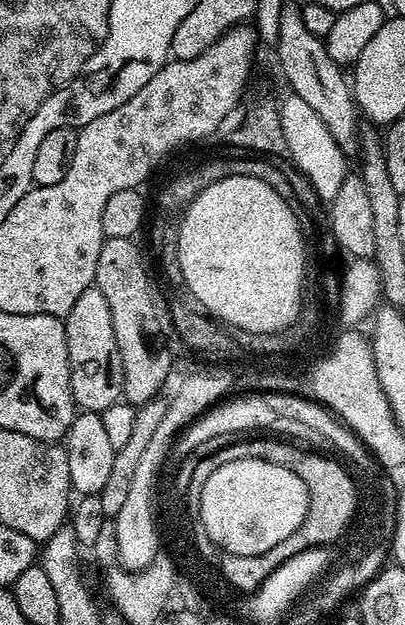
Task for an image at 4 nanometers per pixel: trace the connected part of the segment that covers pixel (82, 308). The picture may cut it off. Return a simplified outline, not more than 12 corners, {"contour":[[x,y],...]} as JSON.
{"contour":[[97,287],[63,320],[69,386],[82,411],[123,394],[121,350]]}

